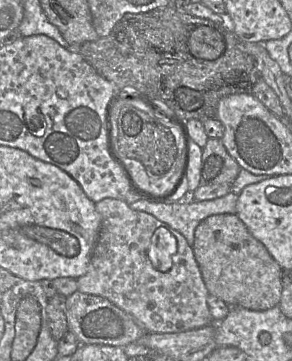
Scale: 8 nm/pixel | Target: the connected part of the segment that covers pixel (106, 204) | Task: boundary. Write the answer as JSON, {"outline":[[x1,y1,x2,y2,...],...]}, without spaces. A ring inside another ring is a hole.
{"outline":[[105,198,95,203,95,208,101,216,100,230,91,255,88,270,83,276,76,279,78,291,107,299,124,312,131,315,146,333,179,333,211,325,213,318,207,304,209,292,202,279,202,274,194,257,192,247,188,245,184,236,169,225,156,219,154,216,146,212,131,209,124,200]]}

